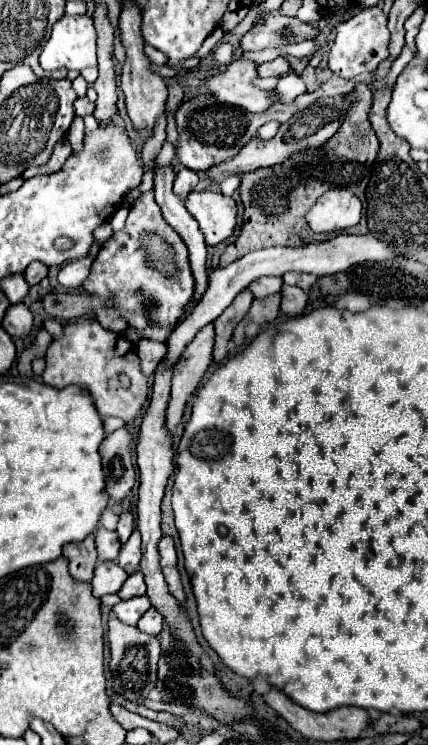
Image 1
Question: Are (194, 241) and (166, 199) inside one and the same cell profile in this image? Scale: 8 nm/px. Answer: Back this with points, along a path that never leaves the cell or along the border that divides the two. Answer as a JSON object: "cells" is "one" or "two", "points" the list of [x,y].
{"cells":"one","points":[[180,220]]}

